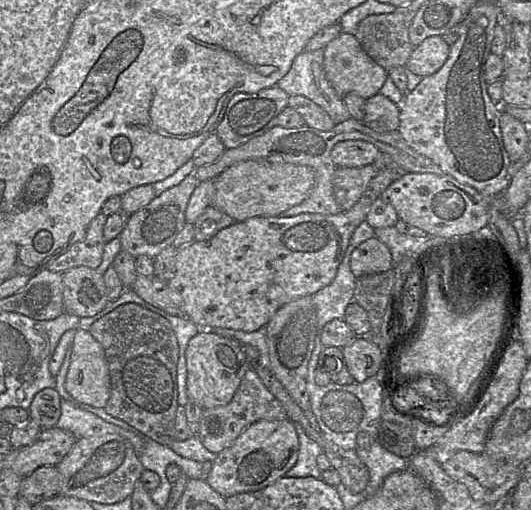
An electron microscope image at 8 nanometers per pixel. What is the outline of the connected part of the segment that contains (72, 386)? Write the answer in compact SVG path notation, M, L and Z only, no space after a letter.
M76 331L65 380L66 391L78 402L104 408L110 397L110 373L101 344L89 331Z

